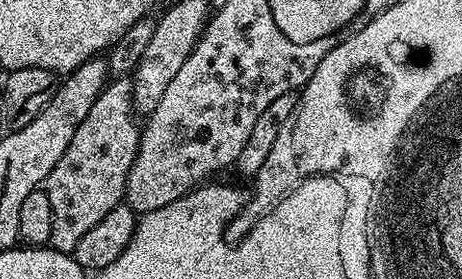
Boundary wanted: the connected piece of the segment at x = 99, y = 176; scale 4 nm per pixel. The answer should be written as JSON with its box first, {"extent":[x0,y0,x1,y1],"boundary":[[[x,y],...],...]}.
{"extent":[44,77,142,254],"boundary":[[[129,77],[110,80],[95,99],[87,119],[75,127],[71,144],[63,151],[63,159],[55,163],[44,183],[47,199],[51,199],[51,239],[49,245],[61,253],[72,254],[75,243],[125,200],[127,175],[139,151],[142,126],[133,108],[133,83]]]}

